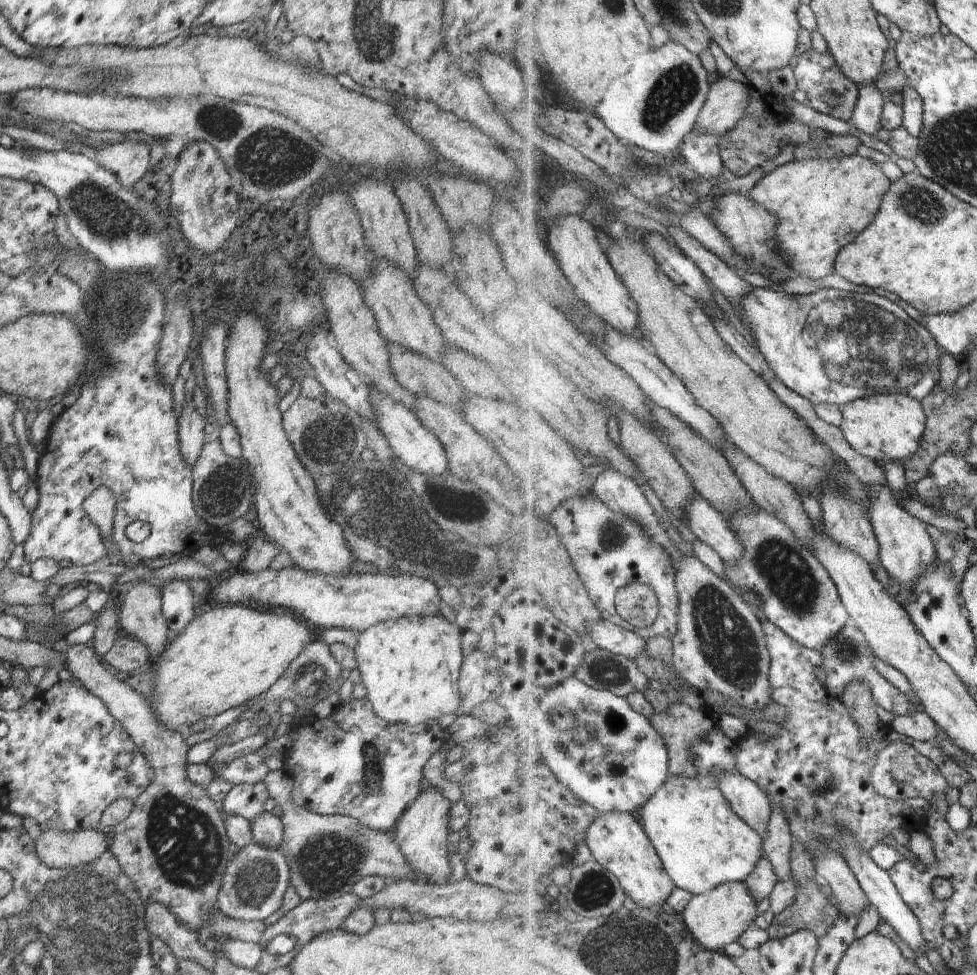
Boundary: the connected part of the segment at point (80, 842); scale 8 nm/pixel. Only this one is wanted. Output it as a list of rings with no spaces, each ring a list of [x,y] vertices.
[[[46,830],[34,840],[36,856],[50,868],[76,868],[109,850],[109,837],[99,830]]]

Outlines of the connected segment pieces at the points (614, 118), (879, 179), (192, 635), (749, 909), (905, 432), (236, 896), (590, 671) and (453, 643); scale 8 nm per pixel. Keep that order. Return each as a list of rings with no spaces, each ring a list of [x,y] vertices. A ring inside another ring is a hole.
[[[671,40],[654,48],[649,55],[641,56],[632,71],[612,83],[595,113],[629,145],[660,155],[676,152],[695,132],[708,102],[712,88],[708,74],[698,54]]]
[[[859,154],[842,158],[794,160],[772,171],[748,192],[758,204],[780,216],[778,244],[796,275],[826,278],[836,272],[840,252],[856,242],[881,211],[893,182],[880,164]]]
[[[240,603],[217,605],[197,613],[180,634],[173,635],[162,654],[153,659],[151,665],[155,666],[158,680],[155,683],[154,698],[148,698],[148,704],[162,726],[172,732],[186,733],[187,728],[196,721],[211,721],[218,714],[265,693],[312,641],[308,623],[296,614],[292,616],[288,612],[280,616],[278,612],[267,612],[266,609]]]
[[[730,882],[712,892],[694,895],[681,916],[702,946],[713,951],[724,951],[726,946],[739,941],[750,930],[758,916],[758,903],[746,882]]]
[[[890,394],[858,398],[843,408],[843,429],[850,444],[875,461],[907,460],[918,454],[925,438],[929,416],[922,401],[908,394]]]
[[[253,840],[248,846],[239,848],[228,862],[218,890],[216,907],[226,918],[242,922],[266,920],[282,906],[284,892],[290,884],[290,868],[282,849],[266,848]]]
[[[599,647],[586,654],[584,664],[576,668],[575,677],[594,688],[611,690],[622,697],[634,692],[645,693],[651,684],[635,660]]]
[[[447,612],[422,618],[402,616],[396,620],[378,622],[362,631],[354,651],[361,674],[361,684],[364,684],[367,690],[368,700],[373,704],[374,712],[390,724],[408,726],[416,726],[446,714],[456,714],[462,706],[459,691],[459,676],[464,662],[461,634]]]

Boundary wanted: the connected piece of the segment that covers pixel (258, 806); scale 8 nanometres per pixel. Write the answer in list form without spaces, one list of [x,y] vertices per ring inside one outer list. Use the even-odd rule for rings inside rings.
[[[264,782],[240,784],[233,786],[226,794],[221,809],[223,812],[228,812],[230,816],[242,816],[252,823],[252,820],[256,820],[265,811],[264,803],[268,798],[269,794]]]

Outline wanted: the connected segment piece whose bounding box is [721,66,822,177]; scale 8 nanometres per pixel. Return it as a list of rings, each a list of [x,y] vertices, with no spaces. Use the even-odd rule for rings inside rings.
[[[788,66],[782,70],[774,70],[768,74],[768,78],[772,92],[762,92],[754,88],[748,114],[739,122],[736,130],[721,138],[721,154],[727,173],[735,177],[748,176],[756,168],[766,167],[768,160],[780,156],[788,144],[800,147],[804,143],[812,143],[814,136],[822,132],[802,122],[788,102],[799,89],[795,68]]]

